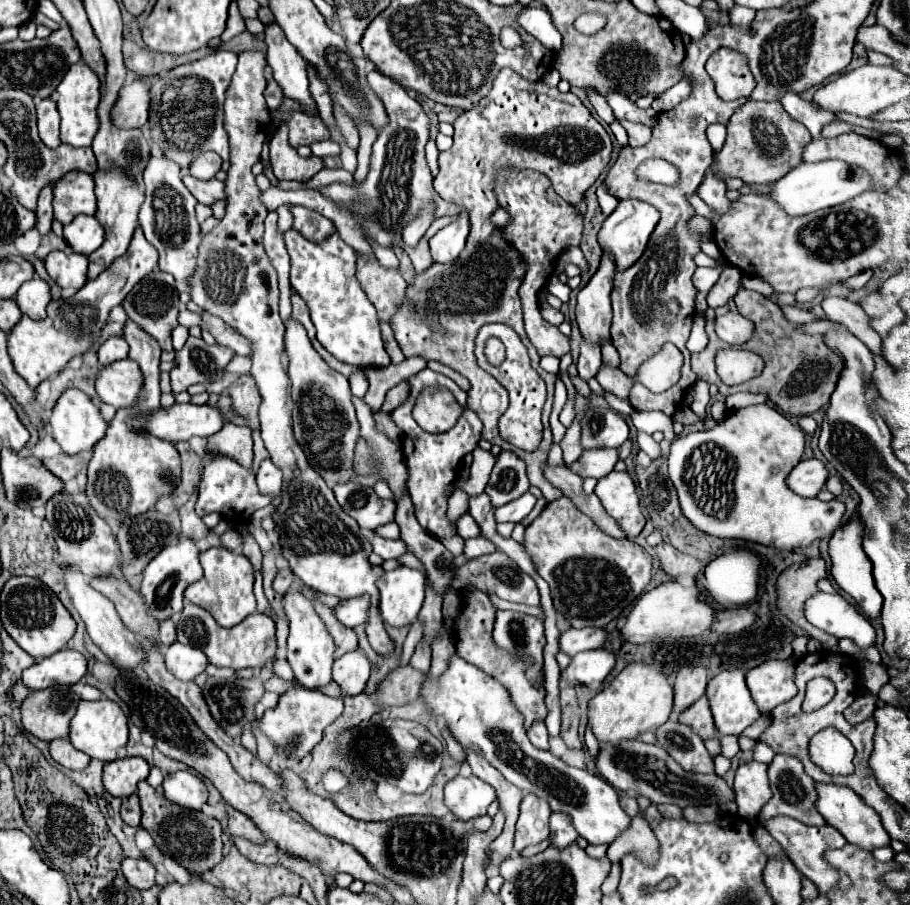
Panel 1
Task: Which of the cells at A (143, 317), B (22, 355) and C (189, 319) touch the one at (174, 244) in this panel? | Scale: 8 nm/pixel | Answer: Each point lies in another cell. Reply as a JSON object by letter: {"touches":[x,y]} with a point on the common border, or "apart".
{"A":{"touches":[168,273]},"B":{"touches":[150,244]},"C":"apart"}

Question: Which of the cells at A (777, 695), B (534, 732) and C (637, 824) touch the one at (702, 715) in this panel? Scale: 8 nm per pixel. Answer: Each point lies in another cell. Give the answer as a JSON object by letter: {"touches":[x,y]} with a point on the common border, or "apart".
{"A":"apart","B":"apart","C":"apart"}

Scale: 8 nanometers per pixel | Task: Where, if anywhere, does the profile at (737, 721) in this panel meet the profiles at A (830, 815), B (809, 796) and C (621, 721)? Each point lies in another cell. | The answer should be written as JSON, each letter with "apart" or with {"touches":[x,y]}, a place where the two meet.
{"A":"apart","B":"apart","C":"apart"}

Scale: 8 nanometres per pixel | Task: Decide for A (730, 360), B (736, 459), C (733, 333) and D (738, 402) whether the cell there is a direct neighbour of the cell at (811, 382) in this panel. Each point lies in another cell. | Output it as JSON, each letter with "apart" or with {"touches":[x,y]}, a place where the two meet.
{"A":{"touches":[716,371]},"B":{"touches":[781,411]},"C":{"touches":[750,321]},"D":{"touches":[750,392]}}

